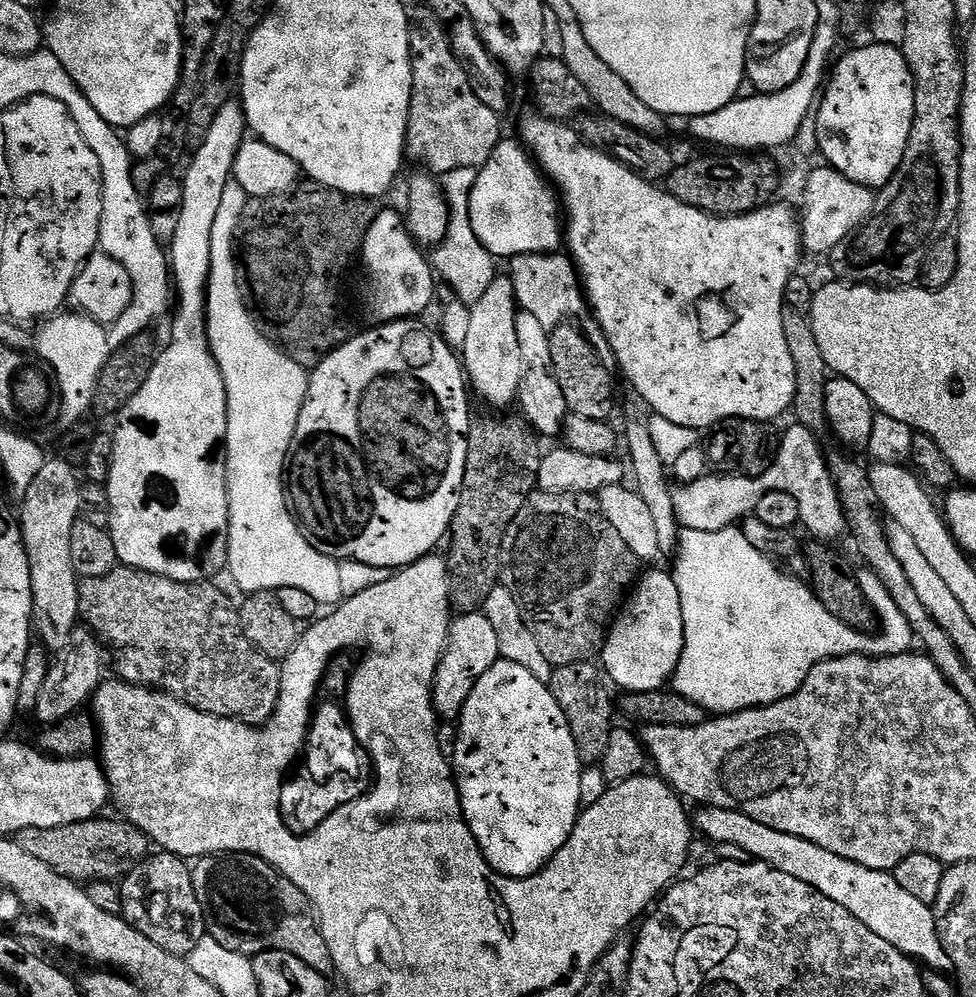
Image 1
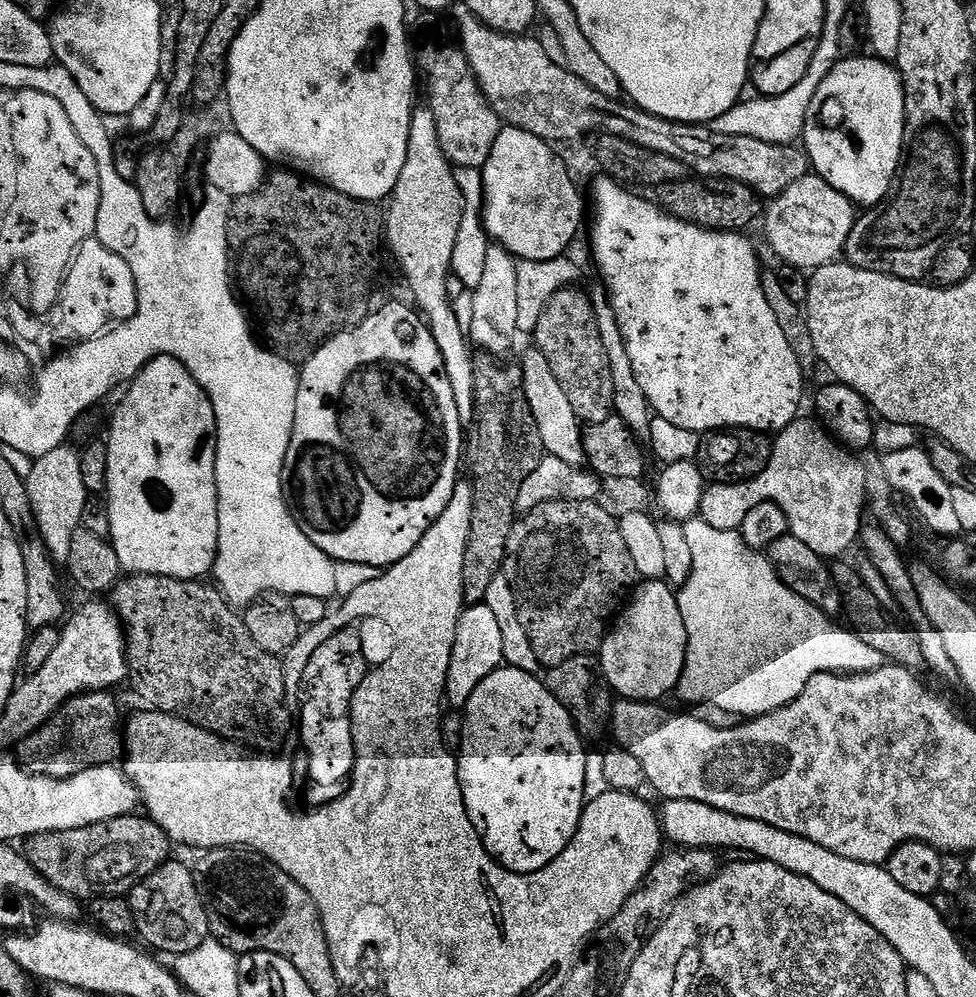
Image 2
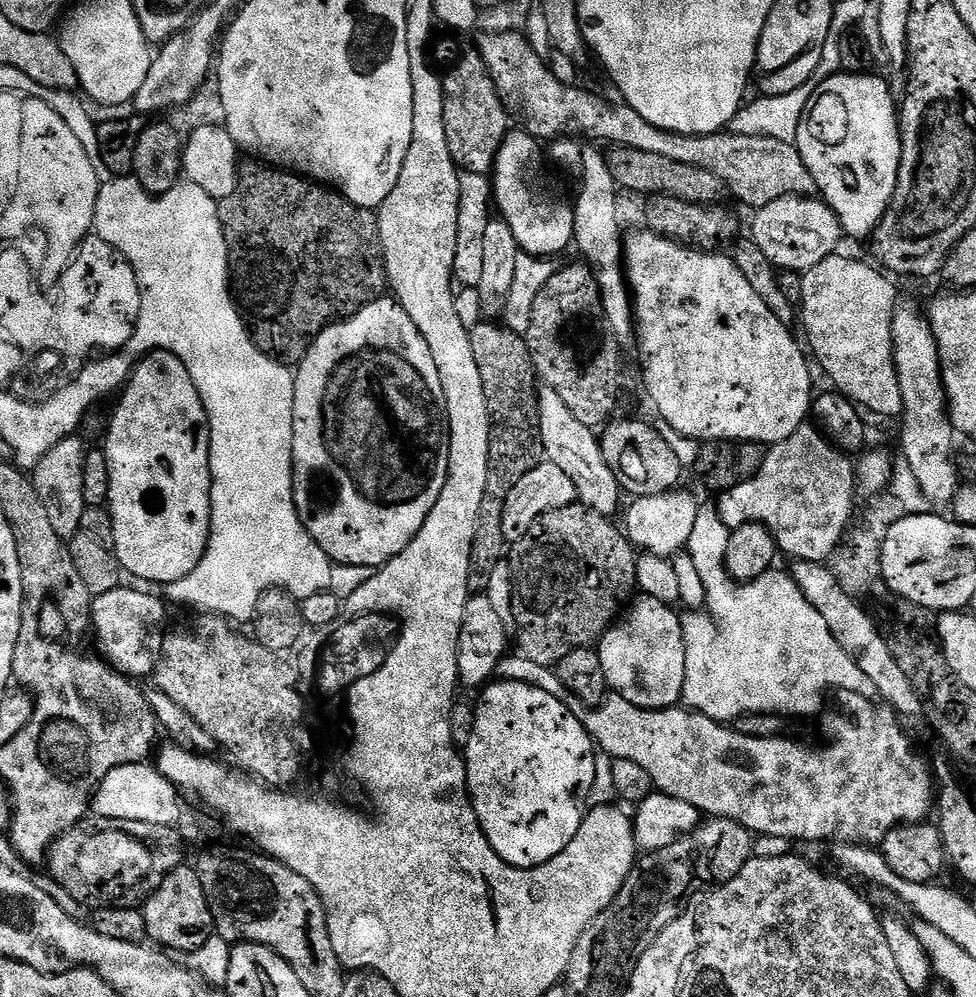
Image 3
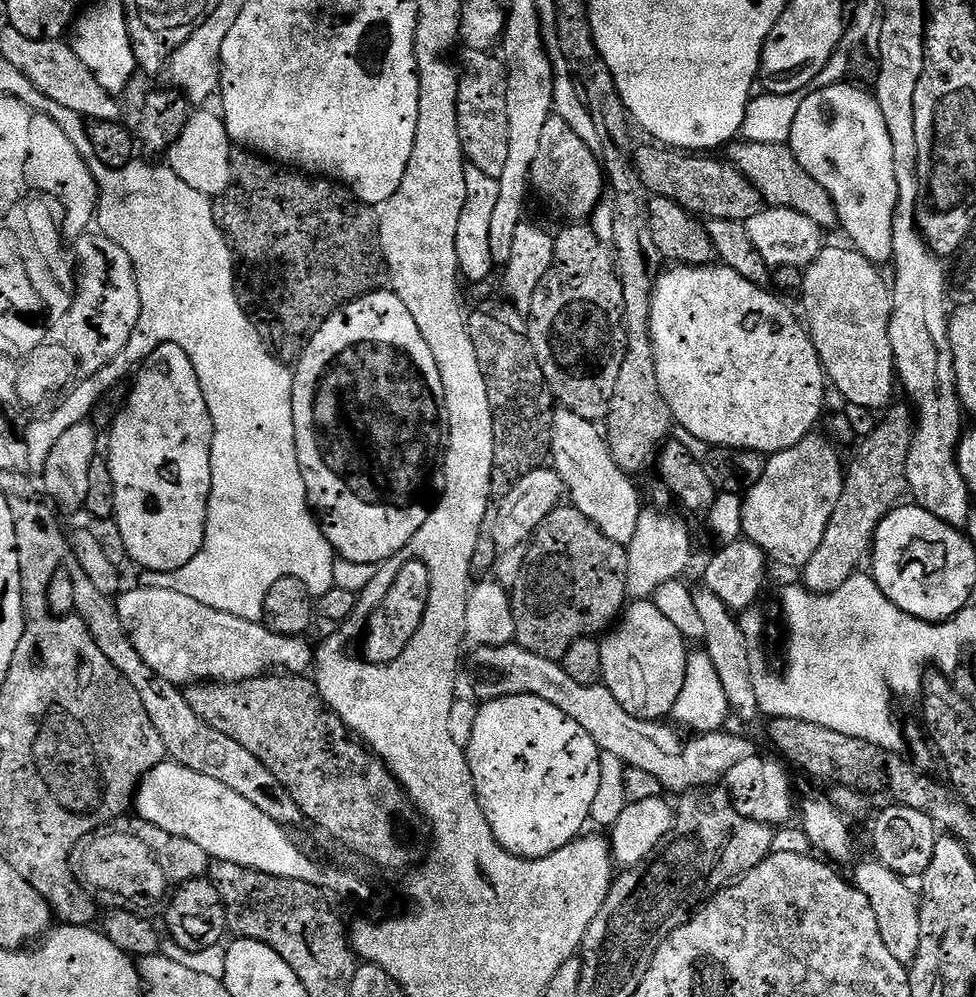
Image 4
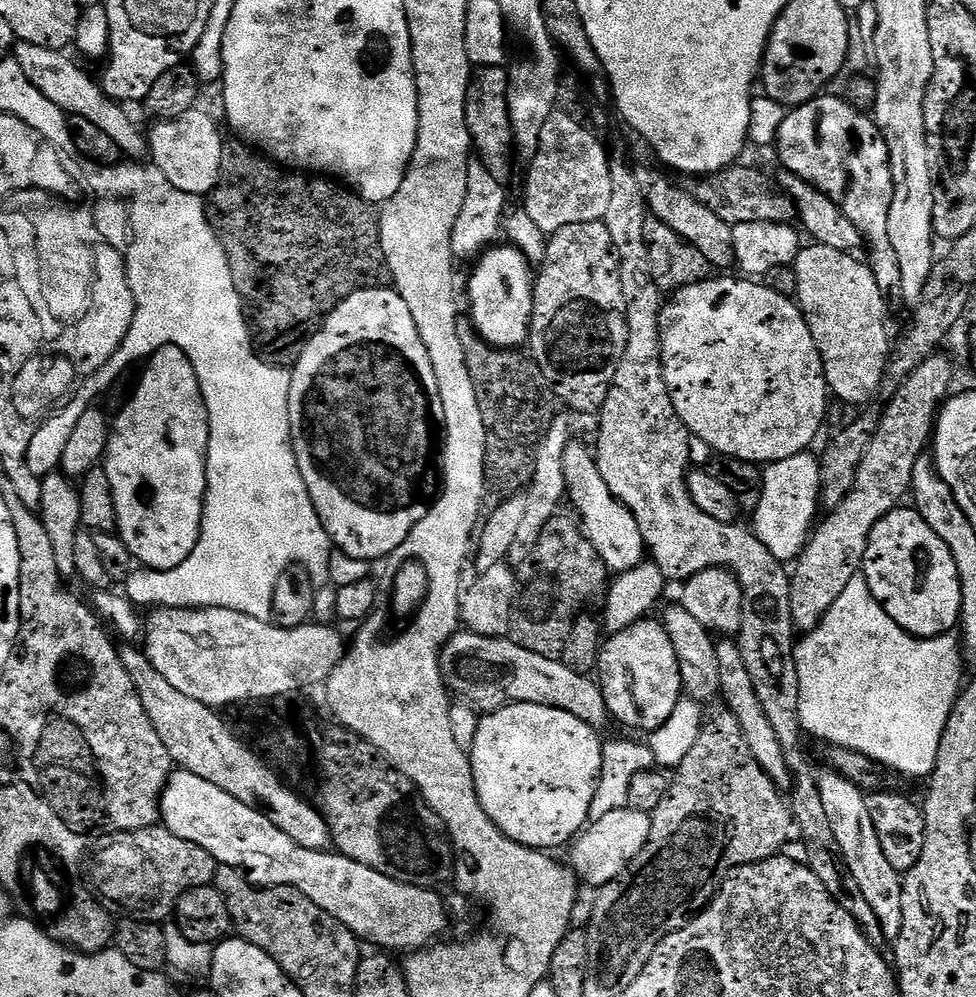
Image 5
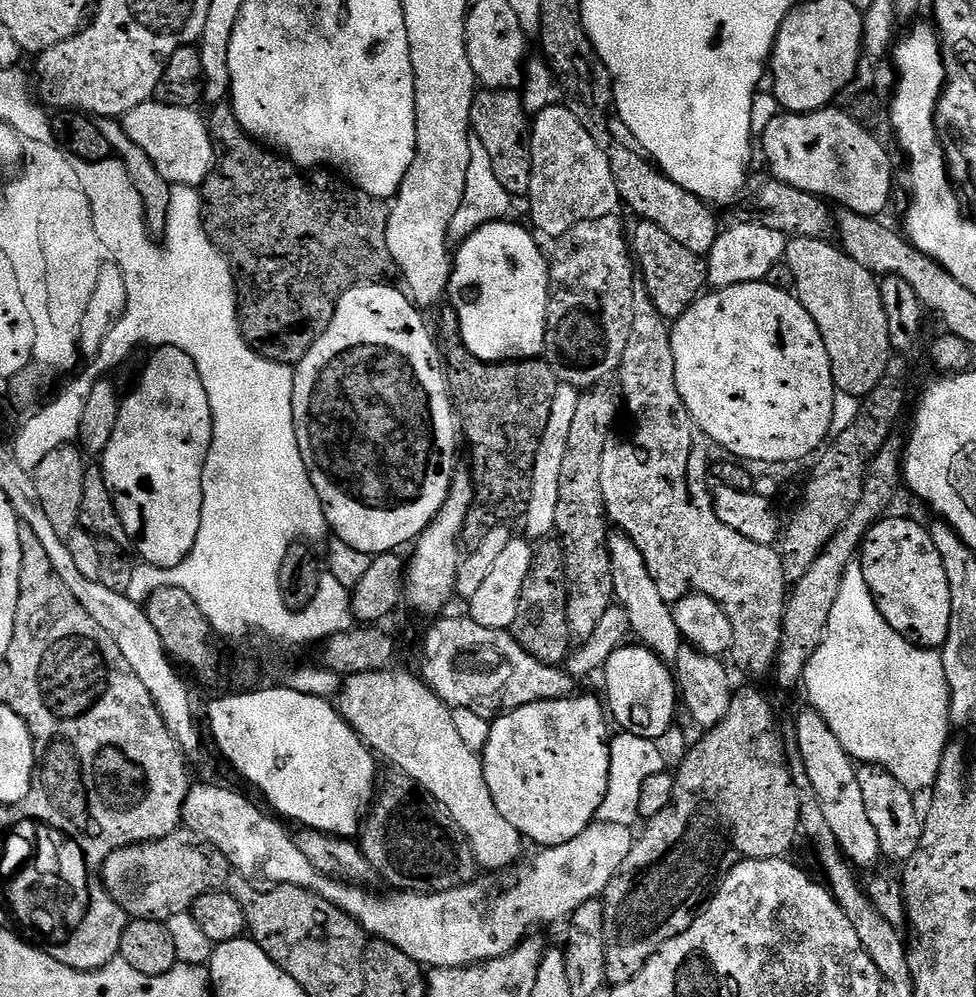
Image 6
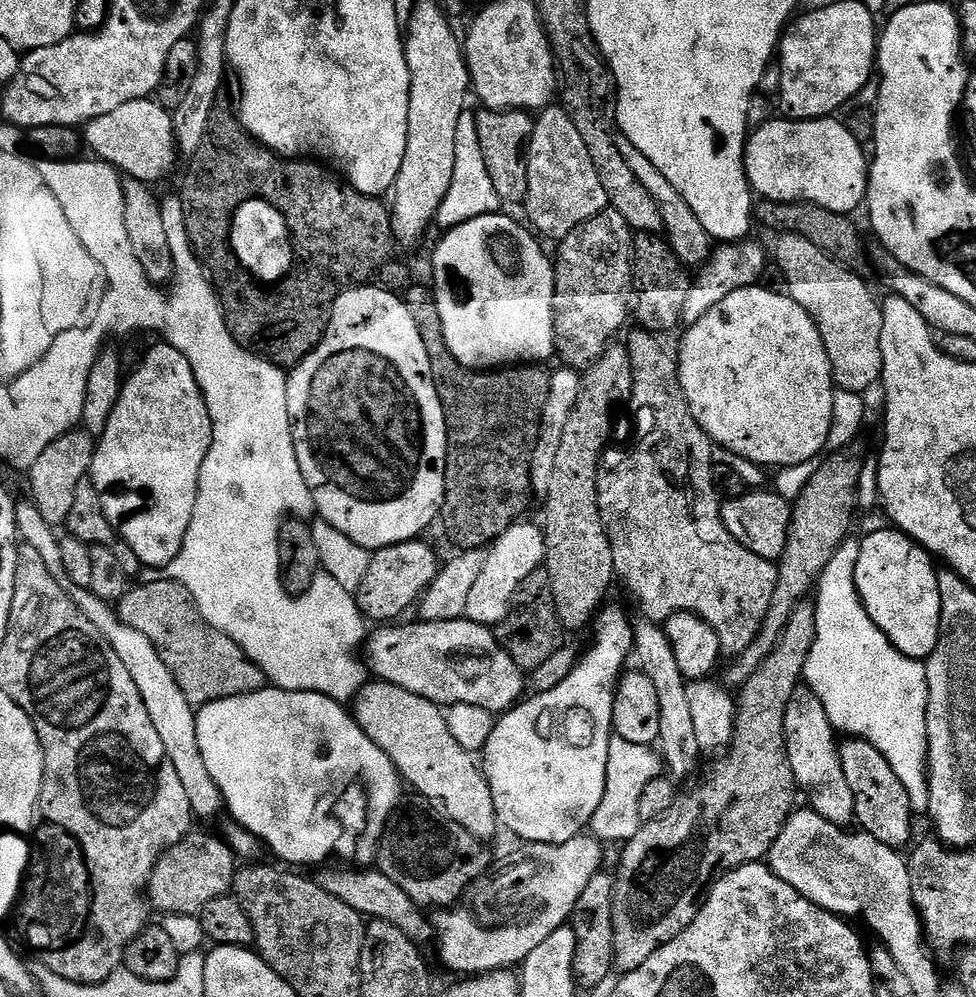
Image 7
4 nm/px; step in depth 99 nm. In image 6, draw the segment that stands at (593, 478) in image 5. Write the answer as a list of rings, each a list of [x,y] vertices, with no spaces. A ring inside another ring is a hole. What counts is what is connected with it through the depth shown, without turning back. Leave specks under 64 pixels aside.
[[[623,534],[609,535],[608,554],[610,574],[614,574],[614,590],[616,591],[614,600],[626,612],[631,635],[661,660],[676,661],[682,647],[682,637],[672,617],[669,601],[664,600],[658,594],[658,586],[654,586],[654,580],[650,578],[646,570],[642,554],[634,546],[630,537]]]

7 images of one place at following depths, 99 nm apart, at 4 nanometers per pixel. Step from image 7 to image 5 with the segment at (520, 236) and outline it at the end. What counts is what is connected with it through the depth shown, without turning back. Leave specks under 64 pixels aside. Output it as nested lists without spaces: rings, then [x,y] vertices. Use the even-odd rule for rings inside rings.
[[[493,246],[475,261],[476,269],[468,280],[468,308],[472,325],[476,332],[493,348],[519,349],[528,339],[528,330],[532,326],[532,285],[534,268],[519,249],[513,246]]]

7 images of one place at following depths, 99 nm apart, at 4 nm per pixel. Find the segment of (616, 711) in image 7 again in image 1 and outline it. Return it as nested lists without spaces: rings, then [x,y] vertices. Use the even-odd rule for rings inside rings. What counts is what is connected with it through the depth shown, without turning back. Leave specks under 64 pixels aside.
[[[648,572],[639,577],[638,583],[631,589],[622,611],[609,627],[604,642],[603,655],[612,663],[610,680],[617,689],[624,688],[625,693],[658,692],[671,681],[678,662],[682,658],[684,645],[684,623],[682,622],[682,598],[678,594],[675,575],[668,572]],[[505,659],[497,660],[494,666],[490,666],[490,670],[486,670],[486,674],[482,674],[482,678],[478,678],[478,682],[474,682],[474,690],[470,690],[470,698],[466,698],[466,706],[458,721],[458,746],[454,757],[456,788],[460,791],[460,805],[464,811],[464,820],[474,834],[480,853],[494,871],[502,876],[513,876],[516,880],[525,880],[527,876],[535,876],[536,873],[548,867],[548,863],[556,857],[558,850],[562,850],[562,846],[570,838],[582,811],[579,802],[581,771],[582,761],[576,749],[576,740],[572,736],[566,714],[562,706],[558,706],[551,687],[540,682],[530,670],[526,670],[525,666]]]

